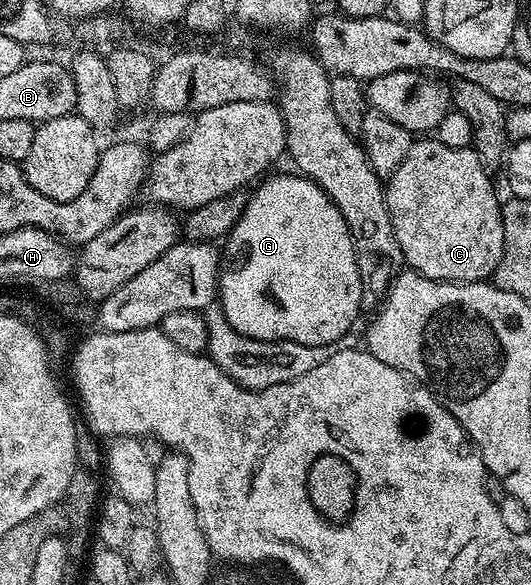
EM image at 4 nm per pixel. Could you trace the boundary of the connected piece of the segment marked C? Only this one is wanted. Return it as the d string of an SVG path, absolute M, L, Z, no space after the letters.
M420 137L413 142L410 153L406 153L402 165L398 165L391 179L387 180L384 196L390 213L392 232L394 237L398 237L398 245L404 254L404 263L417 275L425 275L427 279L438 279L446 283L478 283L491 277L498 261L502 261L502 249L504 248L504 226L500 216L502 203L499 198L496 200L496 191L492 188L491 178L493 179L493 176L480 160L480 154L472 147L450 149L450 145L442 145L435 137Z

